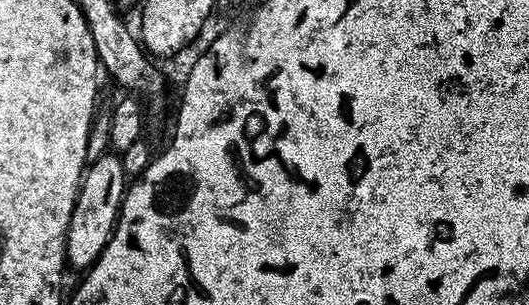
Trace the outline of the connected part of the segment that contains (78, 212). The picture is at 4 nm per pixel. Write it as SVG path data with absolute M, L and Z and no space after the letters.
M108 152L94 159L84 169L77 200L73 204L73 216L69 220L65 236L65 256L70 269L86 271L94 266L99 254L105 252L115 226L119 223L119 211L123 209L123 196L127 193L128 185L129 177L118 153Z

